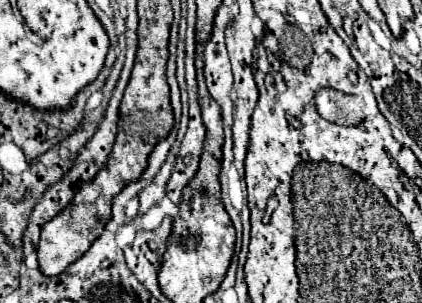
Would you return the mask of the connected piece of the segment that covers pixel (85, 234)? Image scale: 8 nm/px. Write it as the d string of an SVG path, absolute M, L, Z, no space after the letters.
M138 45L132 77L120 105L118 137L112 155L106 161L104 169L100 169L98 177L86 183L64 211L42 227L40 245L36 251L42 273L58 275L90 249L90 245L102 235L106 223L112 219L112 199L128 183L142 179L152 149L158 145L158 141L166 139L170 129L174 127L170 87L166 81L166 61L168 45Z

